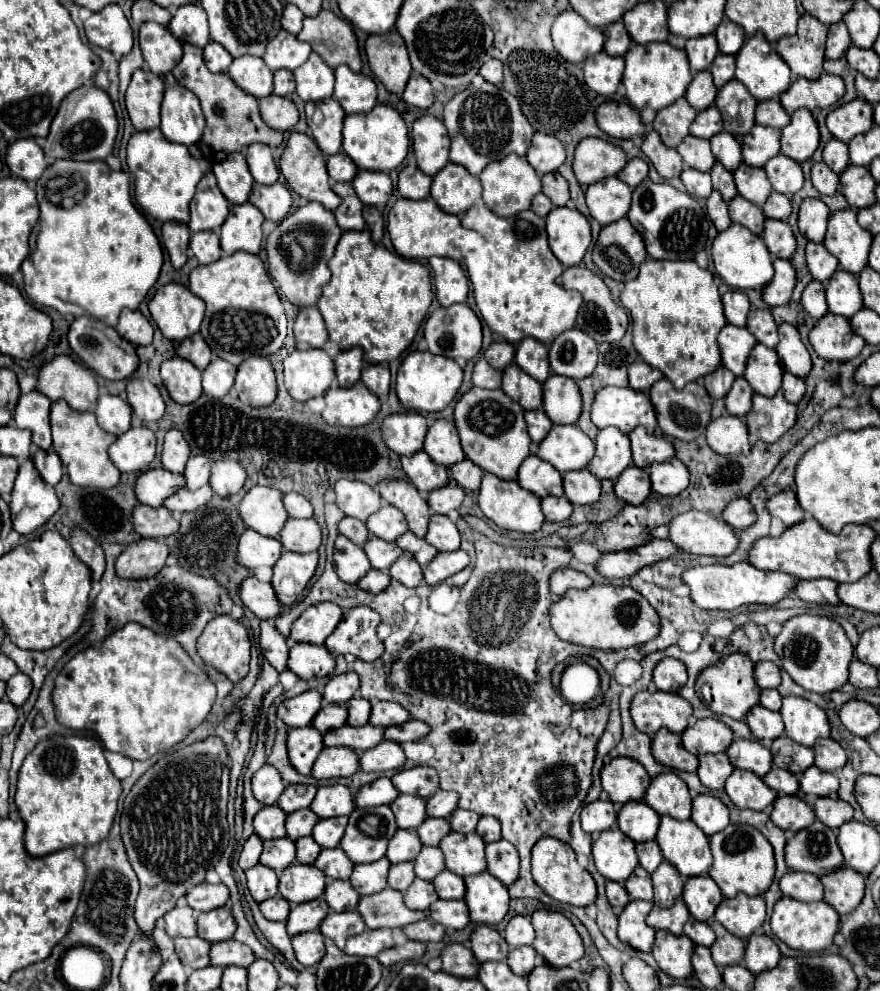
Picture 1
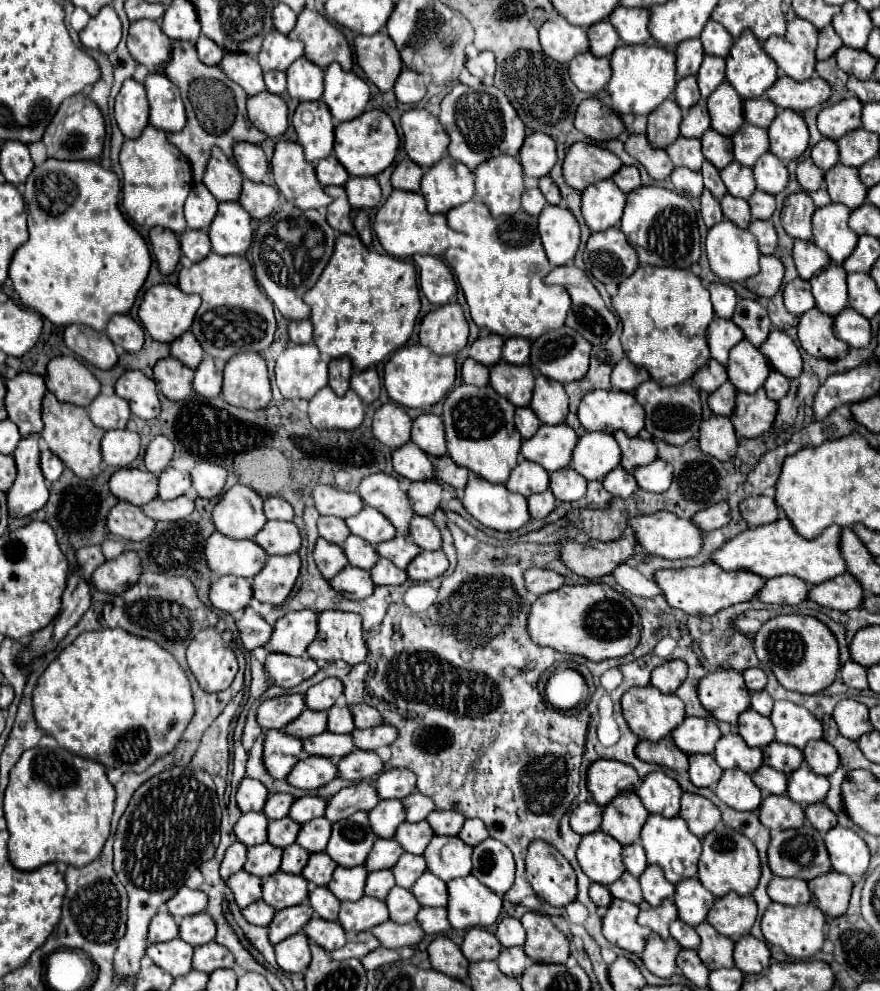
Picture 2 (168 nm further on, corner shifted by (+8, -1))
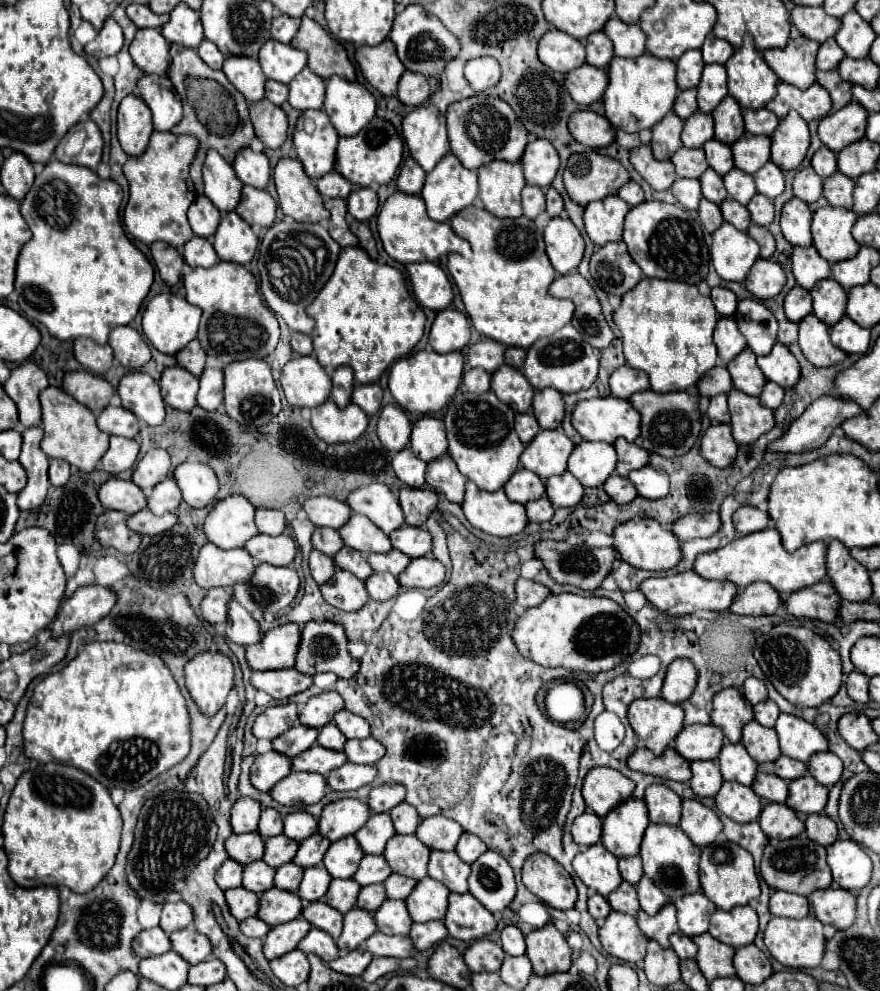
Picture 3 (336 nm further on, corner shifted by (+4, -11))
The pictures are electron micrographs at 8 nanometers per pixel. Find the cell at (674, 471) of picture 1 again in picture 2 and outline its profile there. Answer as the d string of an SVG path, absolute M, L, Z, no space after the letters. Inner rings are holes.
M658 458L652 464L638 466L634 470L634 476L636 476L636 482L642 490L664 492L672 484L672 466Z

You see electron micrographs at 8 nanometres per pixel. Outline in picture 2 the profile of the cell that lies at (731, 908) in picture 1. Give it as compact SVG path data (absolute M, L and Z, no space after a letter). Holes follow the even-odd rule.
M730 892L714 900L714 906L708 912L708 924L712 924L722 936L740 938L750 932L756 922L756 902L752 896L740 896Z

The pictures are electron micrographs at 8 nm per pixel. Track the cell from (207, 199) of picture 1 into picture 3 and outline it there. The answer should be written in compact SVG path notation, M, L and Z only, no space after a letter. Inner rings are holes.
M198 196L188 210L188 220L190 220L192 232L202 238L214 236L214 232L220 224L220 216L222 216L220 210L206 196Z

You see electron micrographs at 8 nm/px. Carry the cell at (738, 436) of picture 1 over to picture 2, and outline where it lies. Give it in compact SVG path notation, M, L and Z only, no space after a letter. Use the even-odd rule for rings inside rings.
M712 414L708 420L700 424L700 448L706 454L712 454L718 460L730 460L736 454L738 448L738 438L734 432L734 426L730 418L726 416L716 416Z

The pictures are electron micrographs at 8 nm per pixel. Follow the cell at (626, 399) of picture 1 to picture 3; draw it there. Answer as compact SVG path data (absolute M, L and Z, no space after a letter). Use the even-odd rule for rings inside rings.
M614 396L592 398L576 404L572 412L572 426L584 440L602 440L614 444L616 438L634 442L640 436L640 414Z

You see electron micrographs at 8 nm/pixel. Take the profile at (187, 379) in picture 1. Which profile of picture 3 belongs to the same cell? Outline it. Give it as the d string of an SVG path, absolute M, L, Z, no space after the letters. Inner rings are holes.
M180 366L164 368L162 378L162 398L168 406L176 410L192 410L196 406L196 392L198 392L198 378L186 372Z

